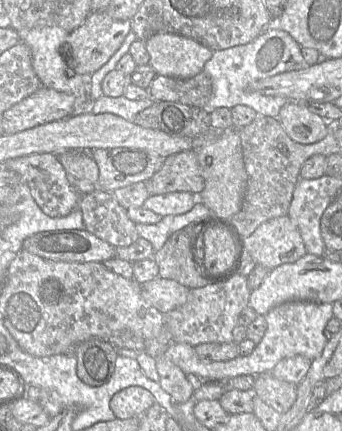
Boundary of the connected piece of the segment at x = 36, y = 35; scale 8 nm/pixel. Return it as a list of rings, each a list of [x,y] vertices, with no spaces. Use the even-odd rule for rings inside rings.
[[[56,26],[36,27],[30,30],[18,32],[20,41],[25,43],[32,53],[32,66],[34,72],[41,81],[43,87],[51,88],[59,92],[72,94],[75,97],[86,97],[90,95],[90,76],[78,75],[66,65],[66,56],[70,51],[66,44],[70,32]],[[65,43],[65,47],[63,46]]]

